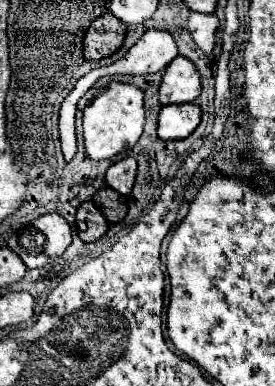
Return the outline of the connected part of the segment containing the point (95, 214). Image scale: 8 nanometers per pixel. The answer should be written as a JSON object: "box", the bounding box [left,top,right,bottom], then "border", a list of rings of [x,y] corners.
{"box":[76,201,108,243],"border":[[[86,201],[78,207],[76,227],[78,227],[78,237],[90,243],[100,239],[108,231],[108,221],[104,219],[104,215],[98,211],[98,207],[92,201]]]}

